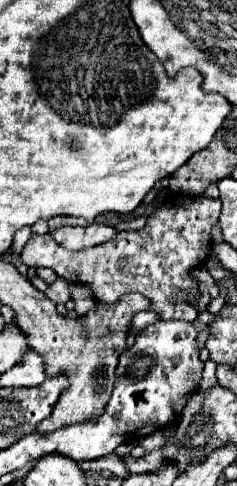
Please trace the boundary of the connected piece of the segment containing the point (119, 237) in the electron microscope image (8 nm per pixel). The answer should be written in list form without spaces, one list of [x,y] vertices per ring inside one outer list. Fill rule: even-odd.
[[[179,195],[157,209],[141,231],[121,231],[115,235],[115,245],[95,245],[83,251],[67,251],[49,235],[33,234],[27,241],[21,261],[27,267],[51,267],[59,277],[71,283],[83,283],[93,289],[99,303],[115,303],[125,293],[141,293],[151,301],[153,313],[163,321],[181,319],[195,321],[195,307],[179,307],[179,293],[195,297],[199,285],[189,273],[201,267],[211,251],[211,227],[217,223],[221,201],[211,197]]]

